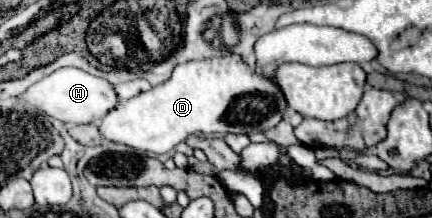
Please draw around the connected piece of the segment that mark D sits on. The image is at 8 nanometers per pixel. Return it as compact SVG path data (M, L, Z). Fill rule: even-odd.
M237 54L223 56L223 58L209 58L209 60L193 60L179 64L171 78L161 84L153 86L151 90L127 100L119 102L113 110L105 114L105 118L99 122L99 134L105 140L119 142L143 152L153 154L165 154L173 150L179 142L187 140L191 134L249 134L249 132L263 132L267 128L273 128L283 118L283 110L287 108L287 102L281 94L281 90L271 82L271 74L267 78L259 76L249 68Z

